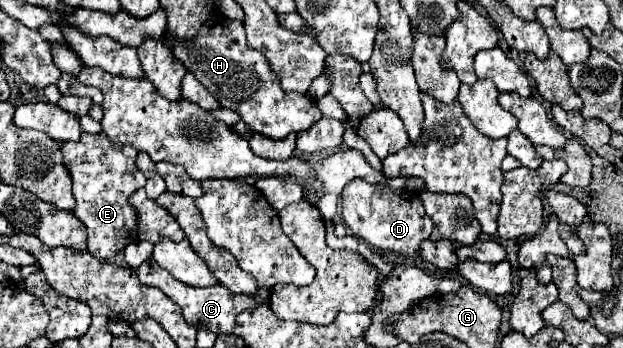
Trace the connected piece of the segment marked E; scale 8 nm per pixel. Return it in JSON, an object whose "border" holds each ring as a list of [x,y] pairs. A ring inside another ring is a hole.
{"border":[[[83,132],[79,142],[61,144],[65,166],[73,178],[73,196],[77,200],[73,214],[85,224],[89,236],[89,254],[99,260],[115,258],[129,242],[137,238],[137,210],[129,204],[129,196],[145,186],[143,172],[135,166],[137,150],[129,144],[113,144],[103,132]]]}

